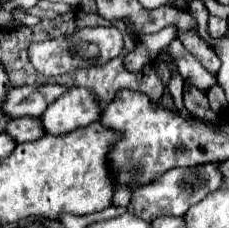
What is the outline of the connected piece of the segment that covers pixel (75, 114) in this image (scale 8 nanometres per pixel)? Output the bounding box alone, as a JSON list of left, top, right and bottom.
[41,87,103,135]

